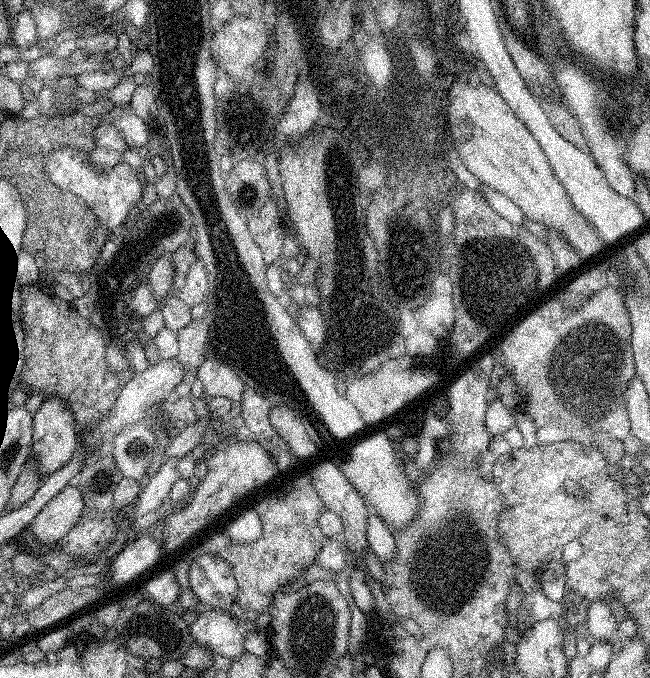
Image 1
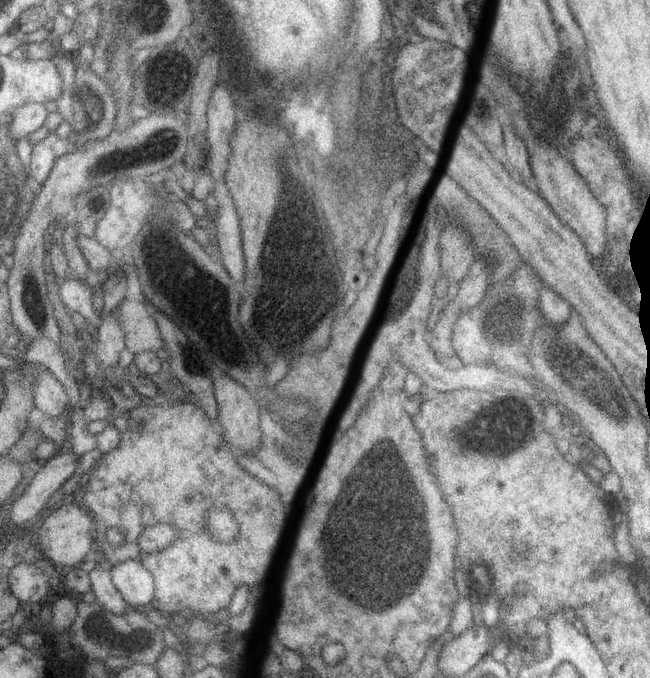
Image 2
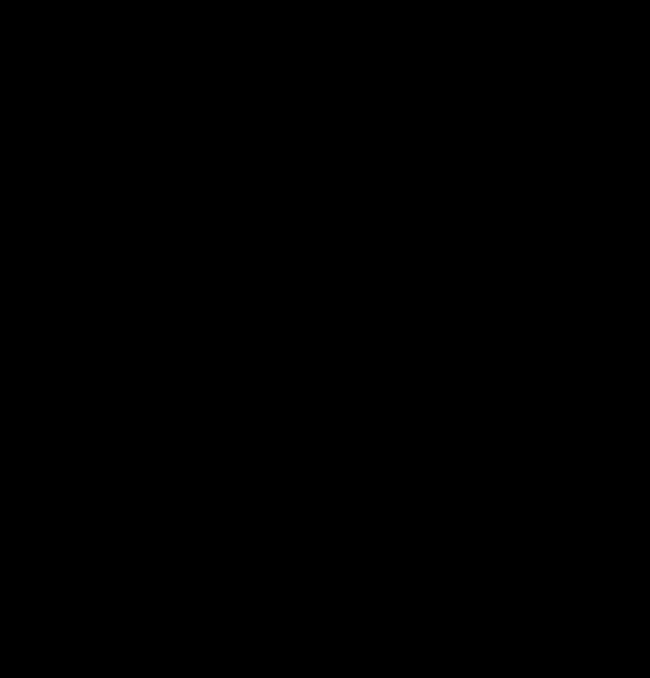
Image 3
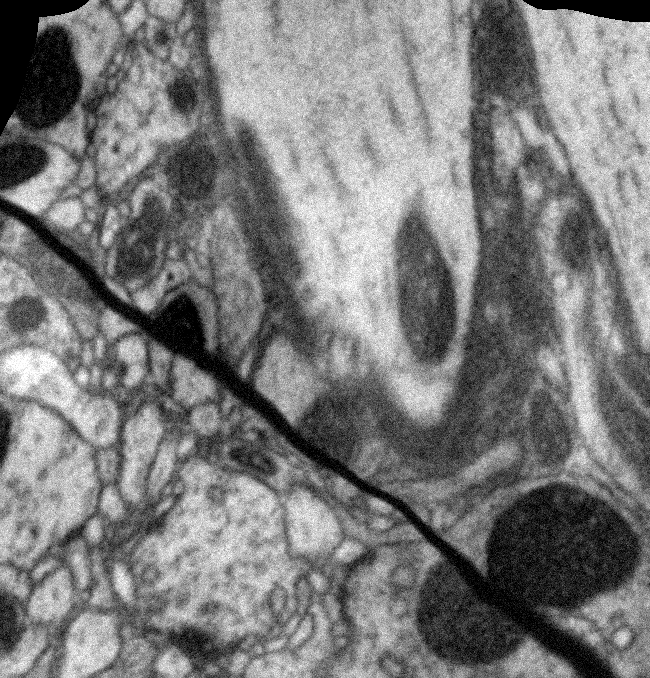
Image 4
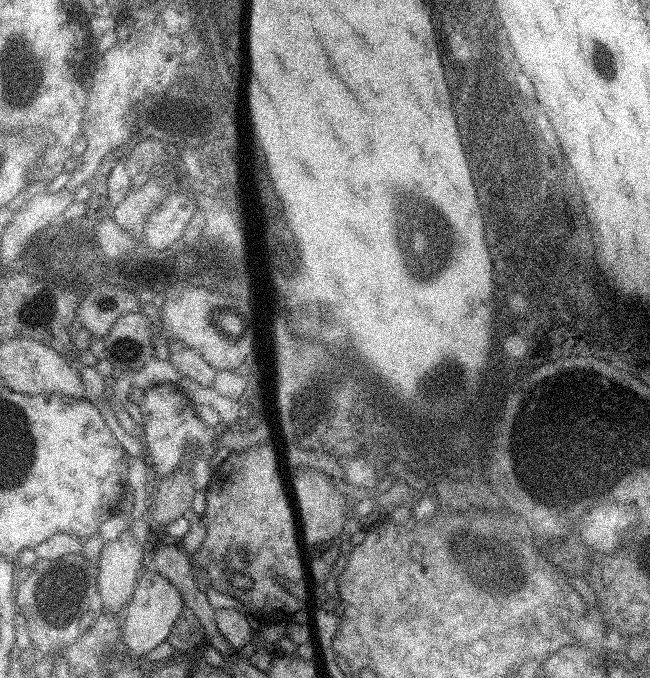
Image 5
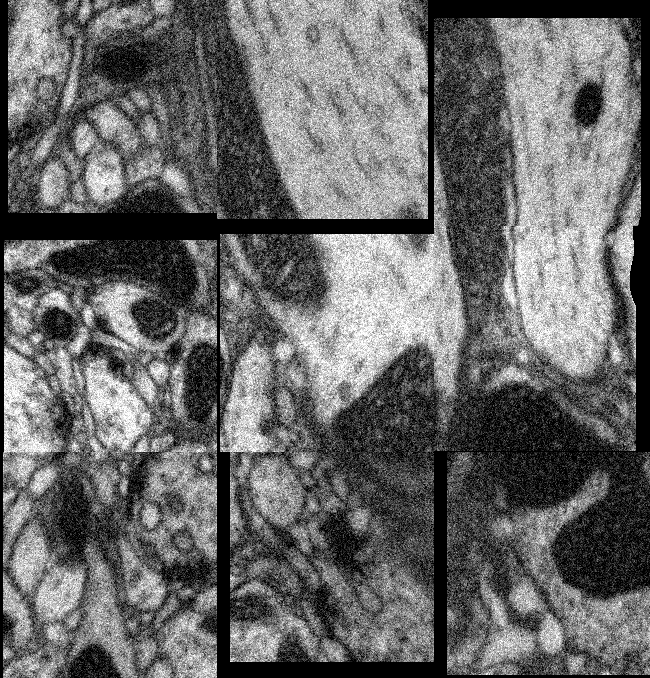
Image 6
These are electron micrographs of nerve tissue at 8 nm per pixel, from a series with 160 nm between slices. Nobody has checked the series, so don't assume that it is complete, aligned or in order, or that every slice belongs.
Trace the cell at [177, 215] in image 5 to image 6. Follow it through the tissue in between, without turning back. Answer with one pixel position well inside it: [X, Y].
[105, 172]

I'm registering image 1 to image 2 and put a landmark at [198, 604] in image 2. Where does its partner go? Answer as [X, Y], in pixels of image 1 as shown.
[218, 607]

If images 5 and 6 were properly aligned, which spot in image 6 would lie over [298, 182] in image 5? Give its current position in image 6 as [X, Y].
[293, 153]

